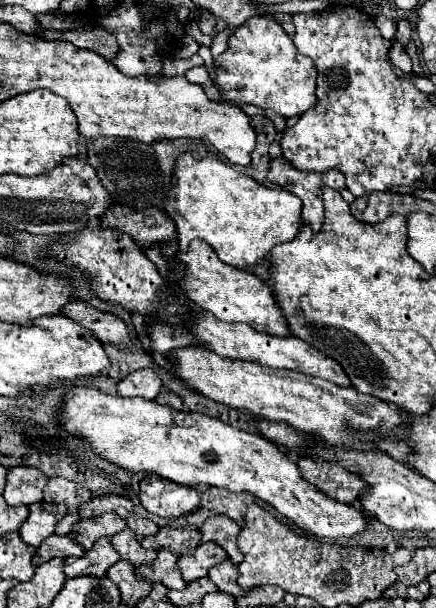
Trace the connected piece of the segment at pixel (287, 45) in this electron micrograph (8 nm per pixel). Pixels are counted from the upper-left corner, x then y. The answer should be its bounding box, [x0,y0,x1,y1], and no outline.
[213,16,317,118]

